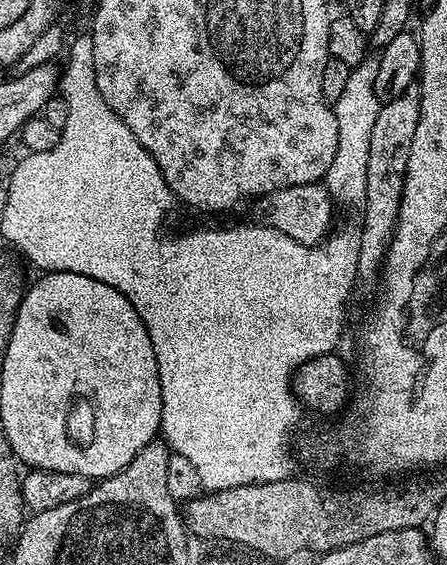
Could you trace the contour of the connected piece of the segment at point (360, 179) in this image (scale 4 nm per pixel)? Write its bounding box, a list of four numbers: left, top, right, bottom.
[326,58,381,207]

